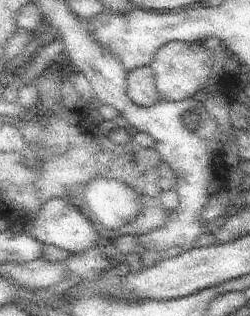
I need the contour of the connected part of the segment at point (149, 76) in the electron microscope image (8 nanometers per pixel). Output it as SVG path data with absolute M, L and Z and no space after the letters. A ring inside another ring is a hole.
M141 66L128 73L127 93L138 106L144 108L151 107L161 97L151 66Z

